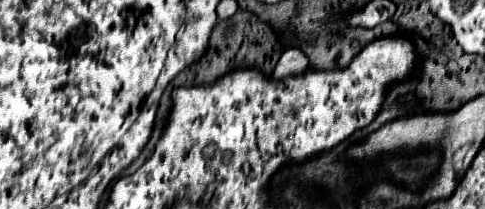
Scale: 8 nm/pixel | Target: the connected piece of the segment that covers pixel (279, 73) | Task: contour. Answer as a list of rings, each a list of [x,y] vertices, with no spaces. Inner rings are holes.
[[[288,46],[276,68],[274,68],[274,78],[284,78],[288,74],[298,74],[298,72],[304,72],[308,68],[308,58],[304,56],[304,52],[298,48],[298,46]]]

